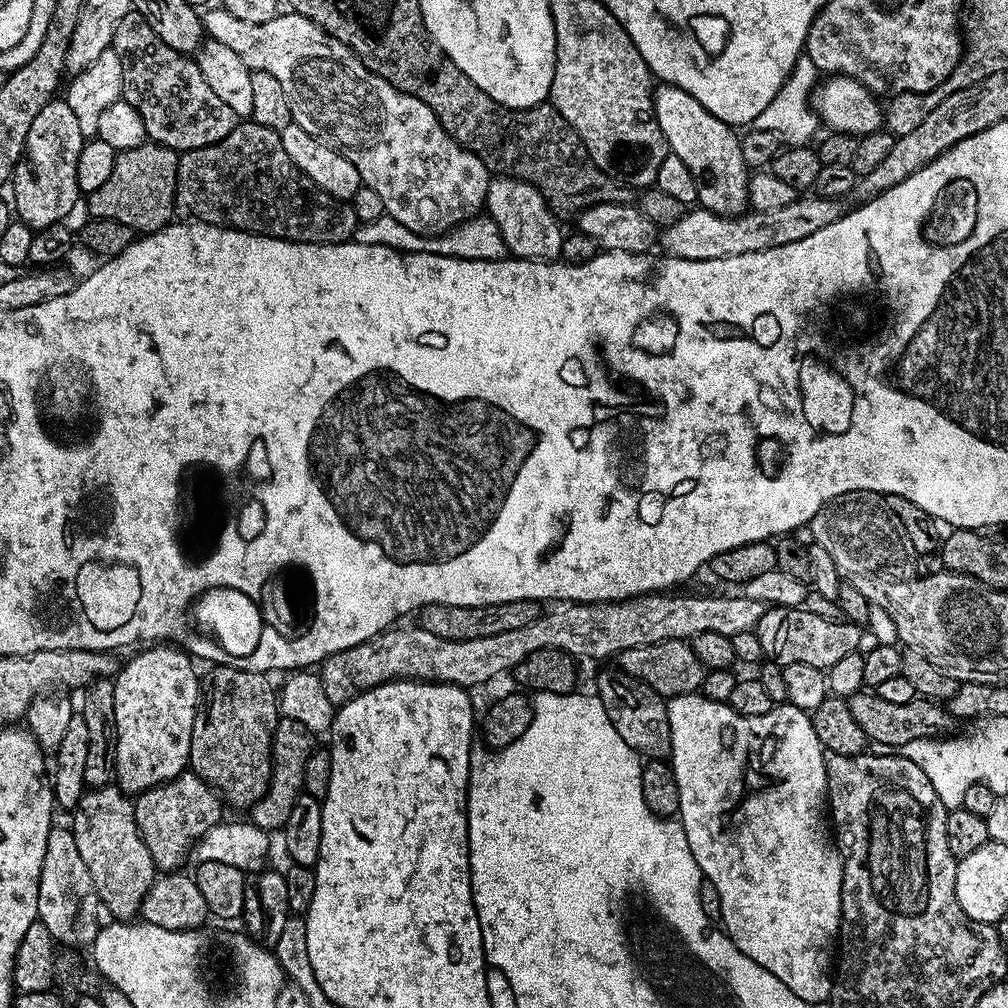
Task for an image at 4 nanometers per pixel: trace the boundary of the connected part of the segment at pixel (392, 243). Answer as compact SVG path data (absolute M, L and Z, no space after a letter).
M385 214L375 218L374 221L357 223L354 240L357 244L397 248L400 252L429 252L443 256L457 256L467 260L503 260L509 255L502 232L498 230L498 224L487 214L471 216L469 220L454 225L450 231L440 236L423 236L414 230L406 230L406 226L398 222L398 218Z

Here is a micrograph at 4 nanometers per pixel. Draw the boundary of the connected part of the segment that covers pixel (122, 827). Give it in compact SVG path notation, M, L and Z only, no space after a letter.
M107 786L105 788L88 788L85 791L84 796L80 800L80 807L75 809L74 815L76 816L70 821L70 827L74 834L74 842L78 842L78 854L82 854L82 862L86 862L86 870L90 870L90 882L94 882L94 890L98 894L103 911L108 912L109 917L115 918L120 922L132 922L140 916L140 907L142 902L146 898L146 894L150 890L150 886L156 881L158 875L158 869L154 858L150 858L150 850L146 850L146 842L142 838L142 834L138 830L138 822L136 821L136 806L130 799L129 793L123 792L119 786Z

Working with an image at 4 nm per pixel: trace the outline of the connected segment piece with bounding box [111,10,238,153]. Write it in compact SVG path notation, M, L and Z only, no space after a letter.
M134 10L118 22L111 47L118 54L118 62L122 62L122 99L142 114L151 143L174 148L177 153L189 152L226 138L226 134L236 128L238 117L234 110L210 90L195 59L170 50L170 46L150 30L150 22L146 22L141 12Z

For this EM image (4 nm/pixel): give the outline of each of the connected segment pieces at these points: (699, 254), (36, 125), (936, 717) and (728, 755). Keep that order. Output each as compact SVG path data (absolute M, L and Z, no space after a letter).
M808 194L805 198L798 198L790 202L790 206L782 206L779 210L753 212L745 210L739 216L716 216L710 210L696 206L685 211L684 216L665 227L659 233L658 244L667 255L677 256L683 260L713 260L714 258L730 258L747 252L761 252L770 250L774 246L786 246L786 242L798 242L798 238L806 238L806 234L814 234L814 230L822 230L822 226L830 226L842 214L841 201L836 198Z
M54 98L46 102L42 110L38 110L38 115L30 125L30 134L26 134L24 154L10 180L10 200L15 215L29 228L35 230L67 221L76 203L79 200L81 203L82 193L76 171L78 154L82 154L84 143L86 138L67 99Z
M861 690L847 697L850 714L868 736L871 743L885 743L894 750L906 746L906 742L928 737L940 738L953 731L954 717L943 703L927 698L917 698L910 702L886 702L878 698L875 691Z
M683 692L680 696L673 696L667 701L668 721L670 722L670 738L672 739L672 755L670 763L672 773L678 782L678 794L680 795L680 811L678 819L684 825L684 833L686 834L686 842L690 842L690 854L694 854L694 862L698 862L700 874L703 879L710 881L714 886L714 890L718 890L718 898L720 899L720 920L722 927L727 932L728 937L736 943L738 950L742 950L742 954L746 954L746 958L754 958L754 962L758 962L758 966L762 966L766 970L770 970L770 974L774 974L774 978L778 978L778 982L783 982L787 988L794 990L794 994L798 998L802 998L806 1002L810 1002L814 1006L820 1006L820 1003L827 1001L832 995L832 980L830 972L828 976L828 952L827 948L837 943L840 934L840 911L842 910L842 880L843 880L843 859L840 856L840 850L836 846L833 833L830 831L829 821L826 819L826 805L828 804L828 779L826 778L826 762L824 761L826 750L820 744L818 734L814 734L814 726L812 725L812 717L809 713L804 712L798 706L787 702L774 706L764 716L743 716L738 714L728 704L722 702L714 702L710 698L706 698L700 692Z

